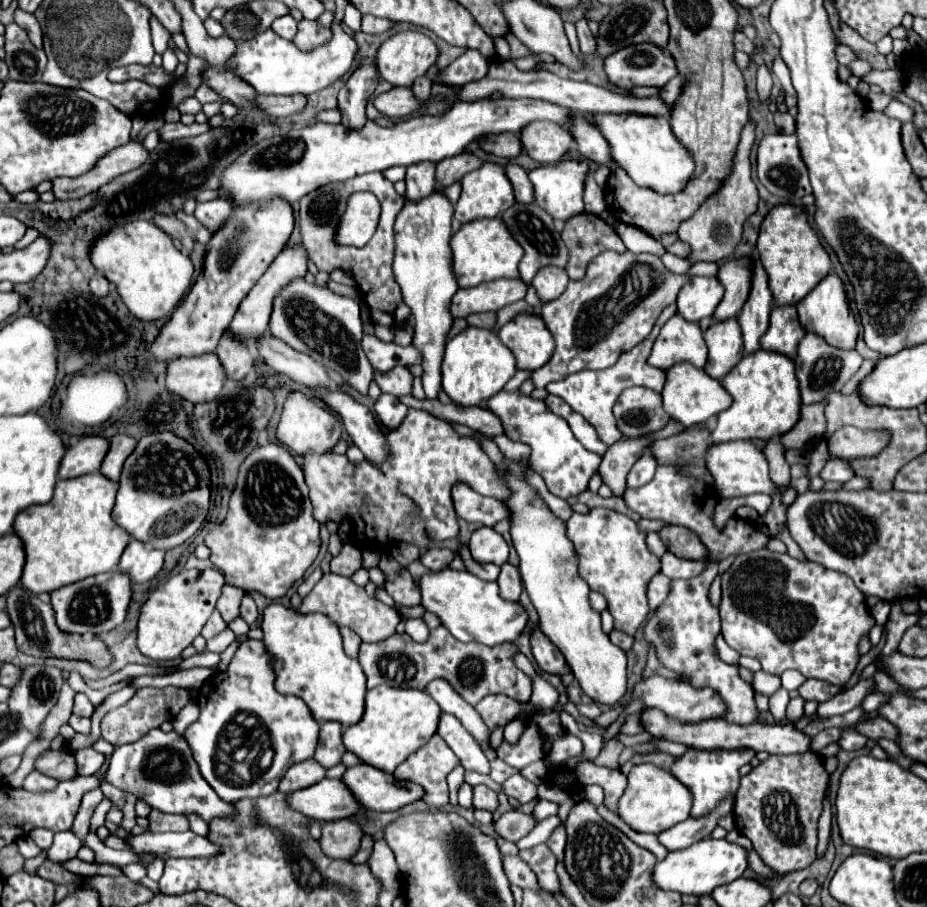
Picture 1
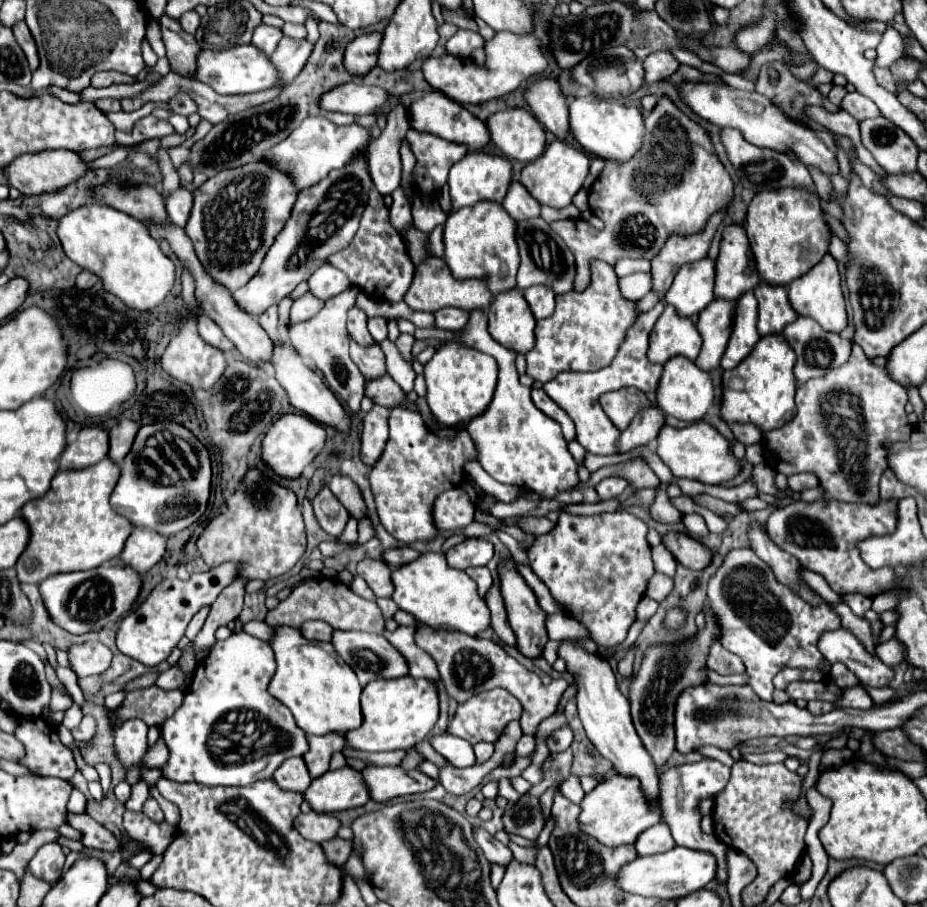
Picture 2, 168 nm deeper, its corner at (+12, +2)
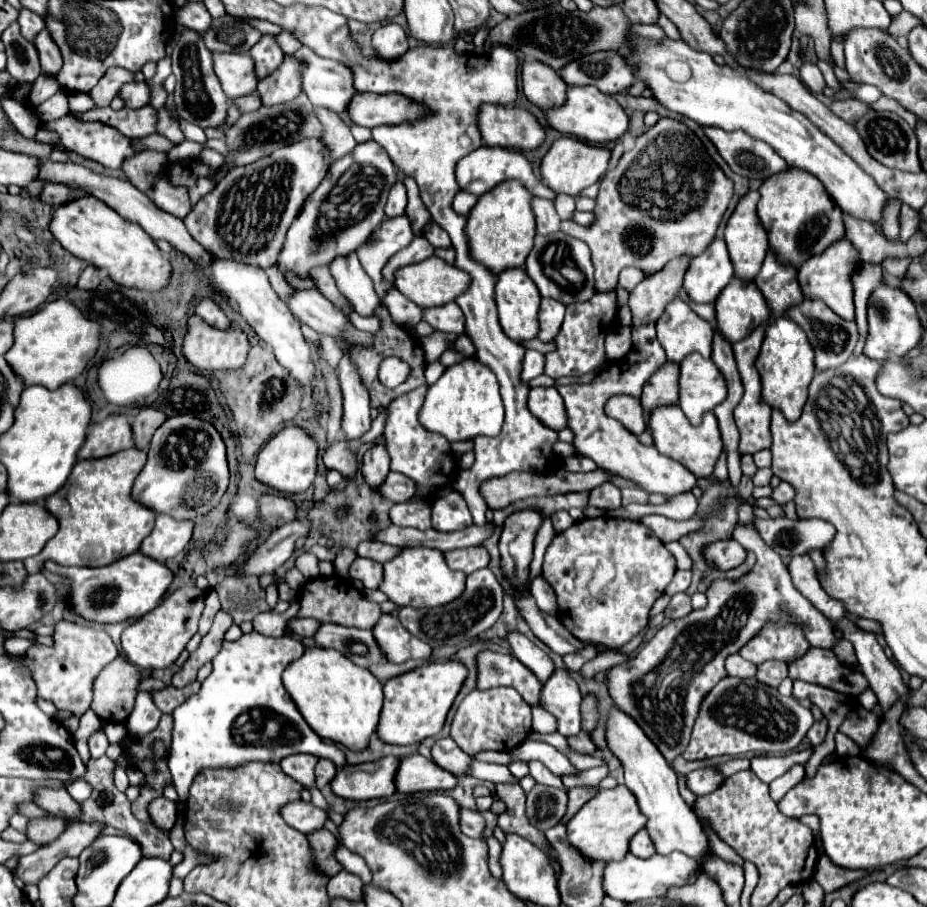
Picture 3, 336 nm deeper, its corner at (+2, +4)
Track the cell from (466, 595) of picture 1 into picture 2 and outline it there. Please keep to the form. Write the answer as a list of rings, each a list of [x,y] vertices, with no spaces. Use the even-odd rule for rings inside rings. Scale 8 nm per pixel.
[[[424,553],[420,559],[394,569],[392,583],[396,587],[392,599],[398,607],[432,629],[448,627],[476,637],[490,627],[490,611],[486,601],[480,599],[476,583],[464,571],[450,567],[442,553]]]

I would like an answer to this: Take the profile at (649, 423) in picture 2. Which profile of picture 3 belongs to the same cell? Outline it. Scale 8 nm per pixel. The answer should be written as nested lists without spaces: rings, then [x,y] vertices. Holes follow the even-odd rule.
[[[666,361],[662,369],[658,369],[654,377],[648,379],[648,383],[644,385],[642,399],[640,399],[646,419],[648,419],[650,409],[678,403],[678,377],[680,377],[680,365]]]

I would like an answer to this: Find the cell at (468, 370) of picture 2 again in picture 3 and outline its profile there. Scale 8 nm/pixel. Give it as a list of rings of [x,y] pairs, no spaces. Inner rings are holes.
[[[464,359],[462,363],[448,367],[428,389],[418,419],[426,431],[446,437],[448,443],[470,441],[478,435],[496,437],[504,421],[504,405],[496,375],[476,359]]]

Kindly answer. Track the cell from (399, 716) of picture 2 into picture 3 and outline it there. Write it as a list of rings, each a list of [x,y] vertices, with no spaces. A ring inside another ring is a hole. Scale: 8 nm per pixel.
[[[434,661],[388,679],[384,683],[384,709],[378,723],[380,739],[394,745],[410,745],[436,735],[442,729],[466,677],[468,669],[462,661]]]

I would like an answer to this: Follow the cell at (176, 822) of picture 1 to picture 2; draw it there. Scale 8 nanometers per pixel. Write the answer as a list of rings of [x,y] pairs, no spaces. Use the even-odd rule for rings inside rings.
[[[148,797],[148,799],[146,799],[142,813],[148,815],[148,817],[150,817],[152,821],[156,821],[156,823],[162,823],[162,821],[164,821],[164,813],[162,813],[162,809],[160,809],[160,805],[158,805],[158,801],[156,801],[154,797]]]

